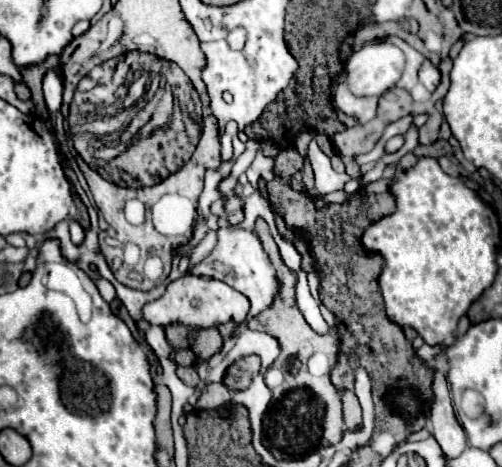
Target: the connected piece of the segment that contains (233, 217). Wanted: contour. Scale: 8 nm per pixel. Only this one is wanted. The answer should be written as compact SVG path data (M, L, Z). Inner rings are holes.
M227 195L227 219L229 223L239 223L243 219L241 201L237 195Z

